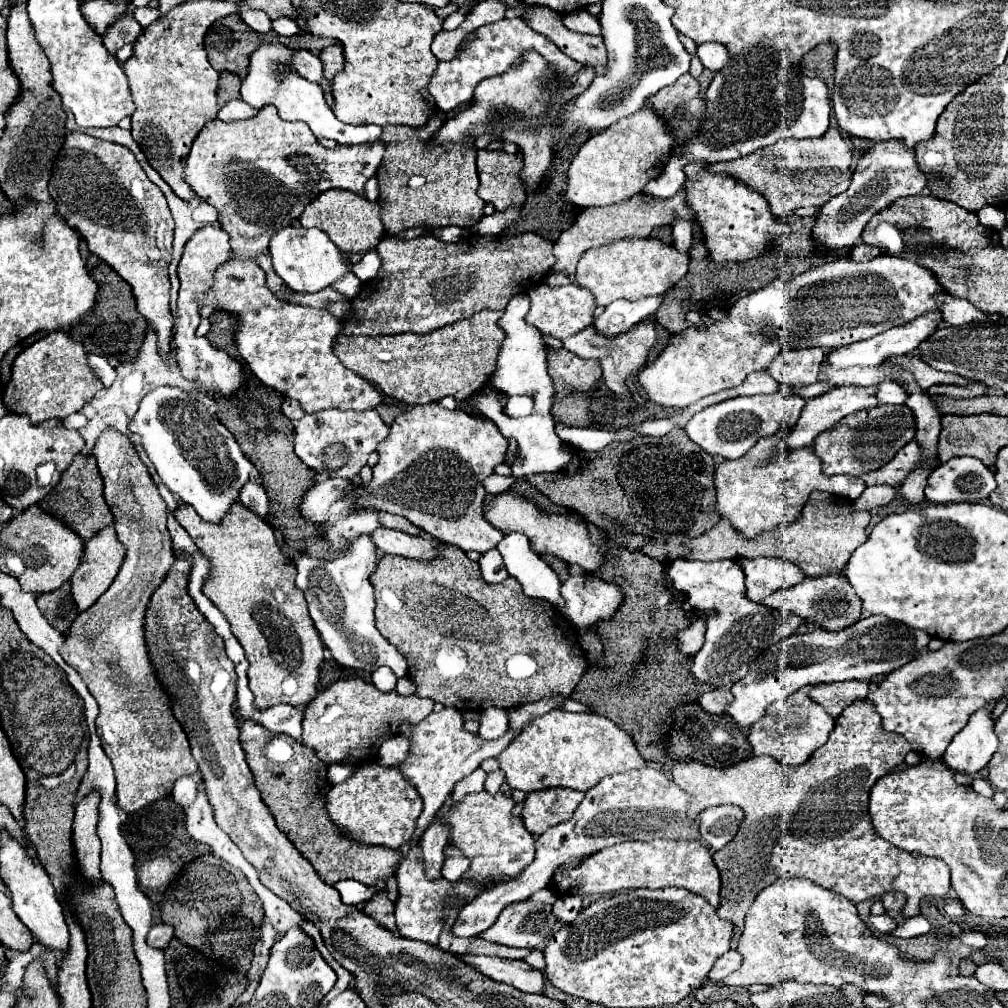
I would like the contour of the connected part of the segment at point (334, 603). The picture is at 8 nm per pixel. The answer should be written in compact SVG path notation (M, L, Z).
M296 555L294 565L298 569L296 585L306 593L306 603L314 627L320 633L324 645L332 651L334 659L352 669L376 671L386 665L396 677L408 673L406 657L390 645L374 625L374 595L372 589L356 589L356 573L336 573L336 561L312 559L308 555Z

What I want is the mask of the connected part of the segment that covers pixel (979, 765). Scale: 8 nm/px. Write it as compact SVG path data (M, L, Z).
M980 709L974 713L968 725L948 745L942 759L952 771L976 775L992 759L998 747L998 737L990 713L992 709Z

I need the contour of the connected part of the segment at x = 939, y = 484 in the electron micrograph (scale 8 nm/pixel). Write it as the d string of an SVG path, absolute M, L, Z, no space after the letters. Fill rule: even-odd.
M954 457L938 465L928 477L926 499L930 503L978 503L996 489L994 473L974 457Z

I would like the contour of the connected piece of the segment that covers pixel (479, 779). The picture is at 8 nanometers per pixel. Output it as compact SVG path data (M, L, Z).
M476 769L474 773L470 773L468 777L464 777L460 783L456 783L454 791L452 791L452 803L460 803L466 795L470 793L478 793L484 789L484 779L486 779L486 773L482 769Z

